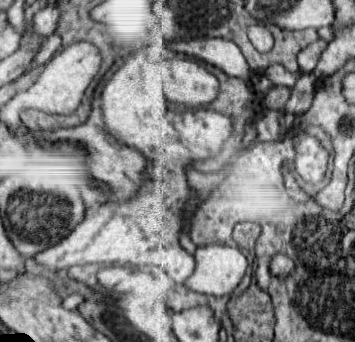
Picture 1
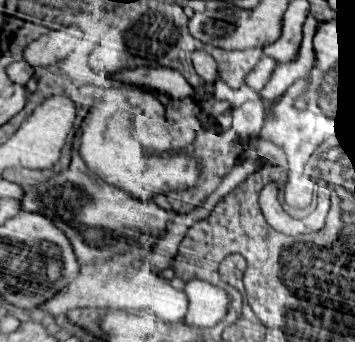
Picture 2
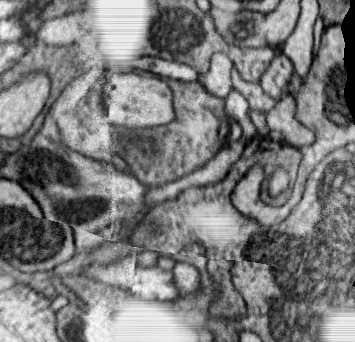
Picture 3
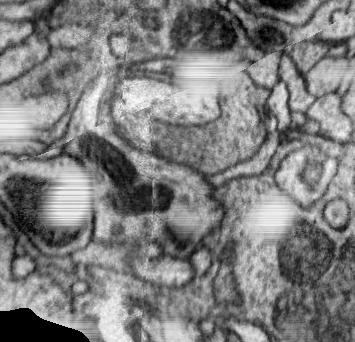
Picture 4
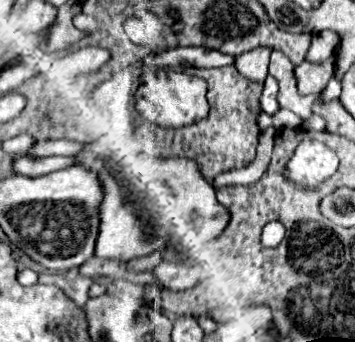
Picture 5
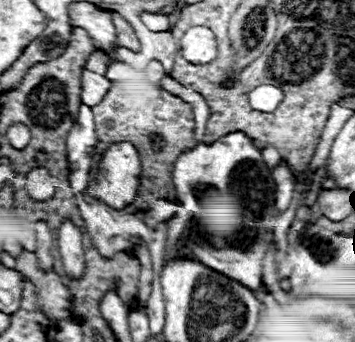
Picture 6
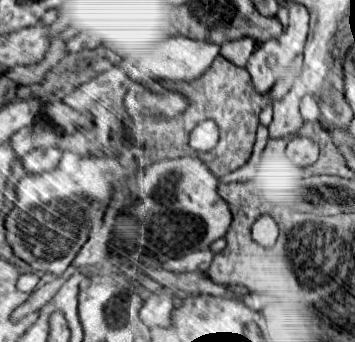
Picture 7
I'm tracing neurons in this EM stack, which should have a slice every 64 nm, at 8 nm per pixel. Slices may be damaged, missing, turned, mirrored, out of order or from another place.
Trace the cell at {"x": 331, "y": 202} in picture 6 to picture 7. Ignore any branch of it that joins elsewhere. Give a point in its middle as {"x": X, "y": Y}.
{"x": 156, "y": 312}

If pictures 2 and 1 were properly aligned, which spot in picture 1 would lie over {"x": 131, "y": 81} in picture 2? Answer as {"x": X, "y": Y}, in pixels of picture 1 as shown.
{"x": 188, "y": 51}

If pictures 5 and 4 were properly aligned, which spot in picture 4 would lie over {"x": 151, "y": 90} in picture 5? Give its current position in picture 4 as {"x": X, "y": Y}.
{"x": 124, "y": 97}

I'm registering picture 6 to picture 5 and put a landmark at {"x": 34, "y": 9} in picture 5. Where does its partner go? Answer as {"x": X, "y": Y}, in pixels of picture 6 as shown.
{"x": 10, "y": 293}

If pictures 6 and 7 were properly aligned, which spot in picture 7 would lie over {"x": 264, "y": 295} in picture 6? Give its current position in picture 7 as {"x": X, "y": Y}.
{"x": 71, "y": 271}

